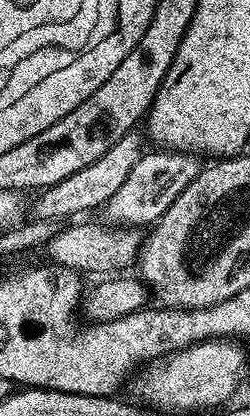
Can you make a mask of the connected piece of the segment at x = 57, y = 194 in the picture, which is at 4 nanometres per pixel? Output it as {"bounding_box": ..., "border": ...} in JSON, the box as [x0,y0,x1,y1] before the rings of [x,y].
{"bounding_box":[28,131,143,220],"border":[[[138,131],[125,133],[122,137],[117,137],[111,143],[108,151],[96,159],[94,163],[76,171],[70,177],[62,180],[58,184],[50,185],[49,188],[41,190],[34,201],[28,207],[28,215],[31,220],[34,219],[70,219],[76,213],[84,213],[96,207],[105,206],[106,201],[120,189],[121,184],[132,171],[132,167],[139,161],[143,152],[142,146],[143,134]]]}

